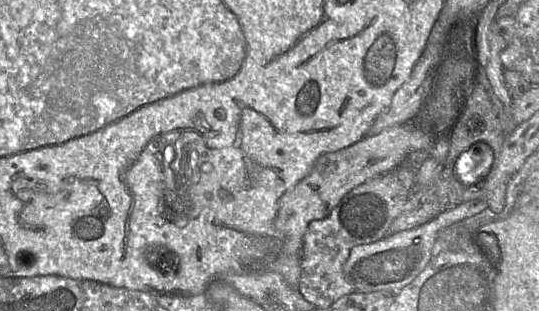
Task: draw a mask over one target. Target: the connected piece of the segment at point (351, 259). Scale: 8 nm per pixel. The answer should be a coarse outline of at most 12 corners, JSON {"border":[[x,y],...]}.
{"border":[[469,200],[418,227],[355,246],[355,292],[398,293],[427,266],[439,233],[481,213]]}

